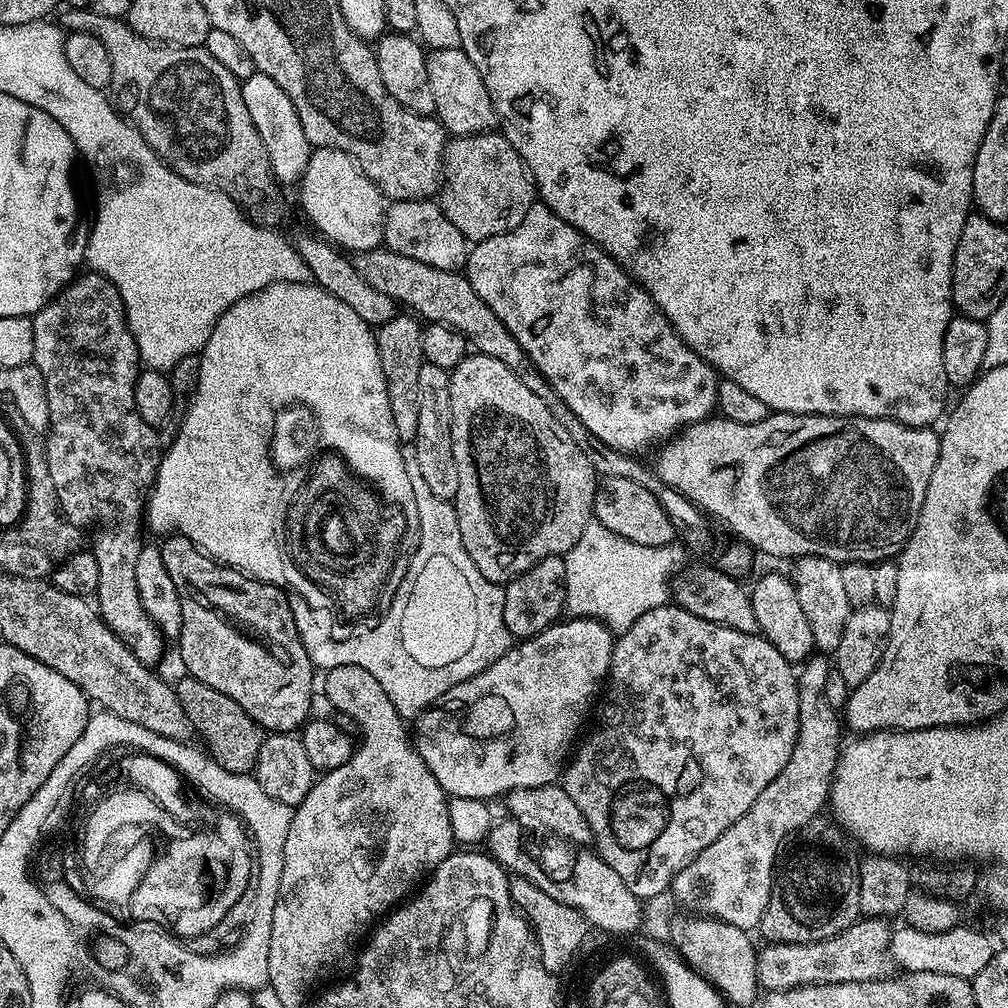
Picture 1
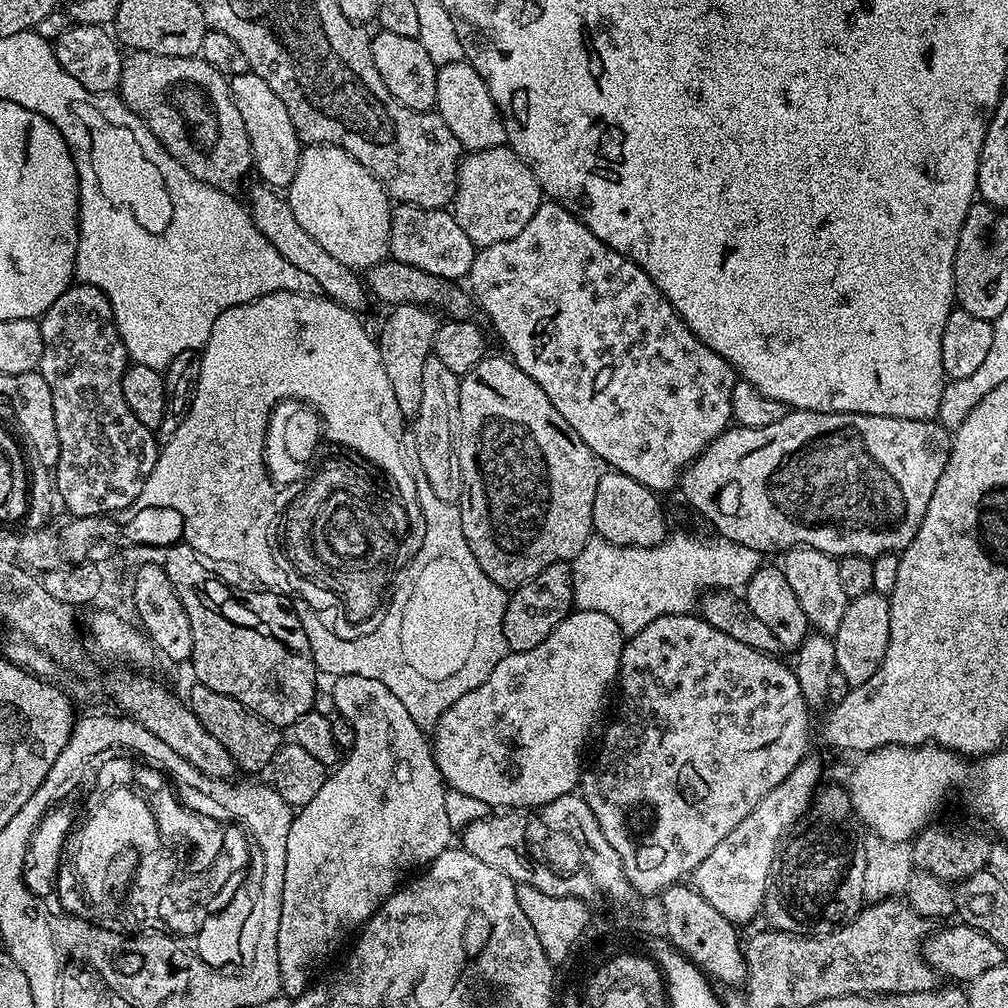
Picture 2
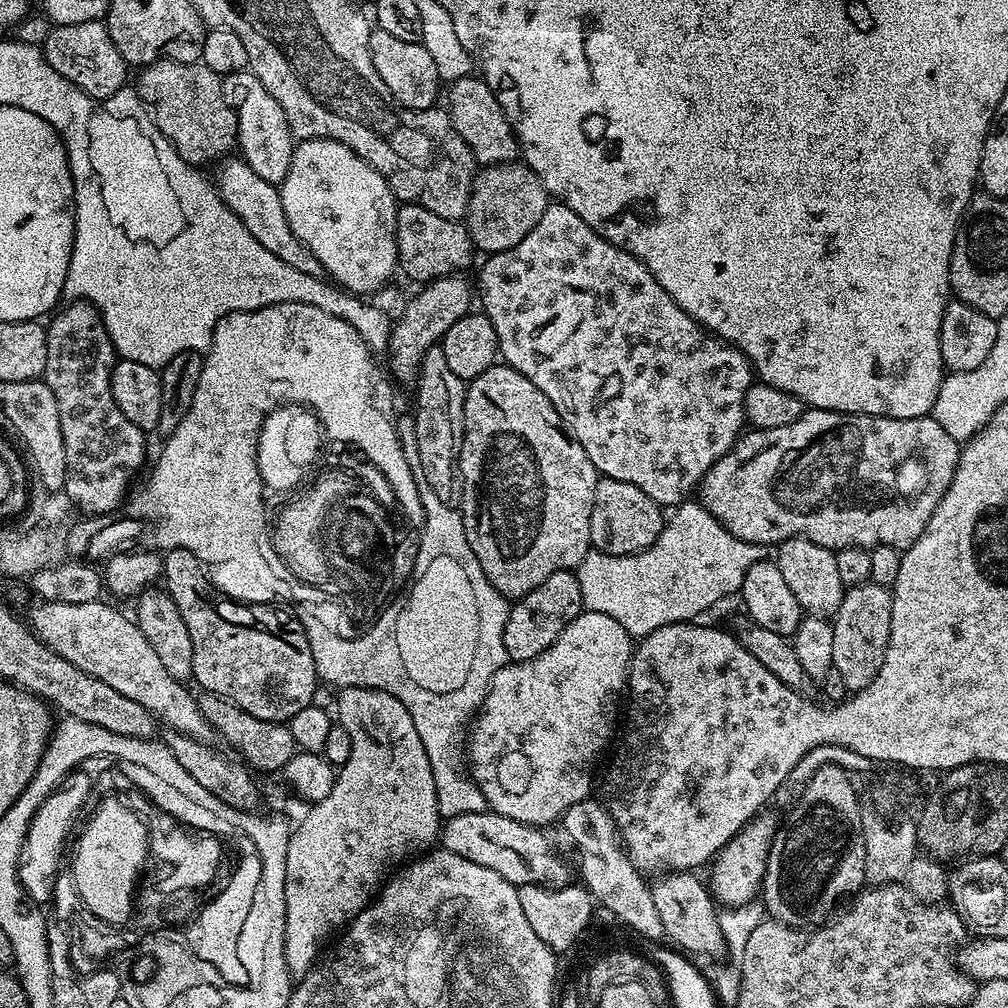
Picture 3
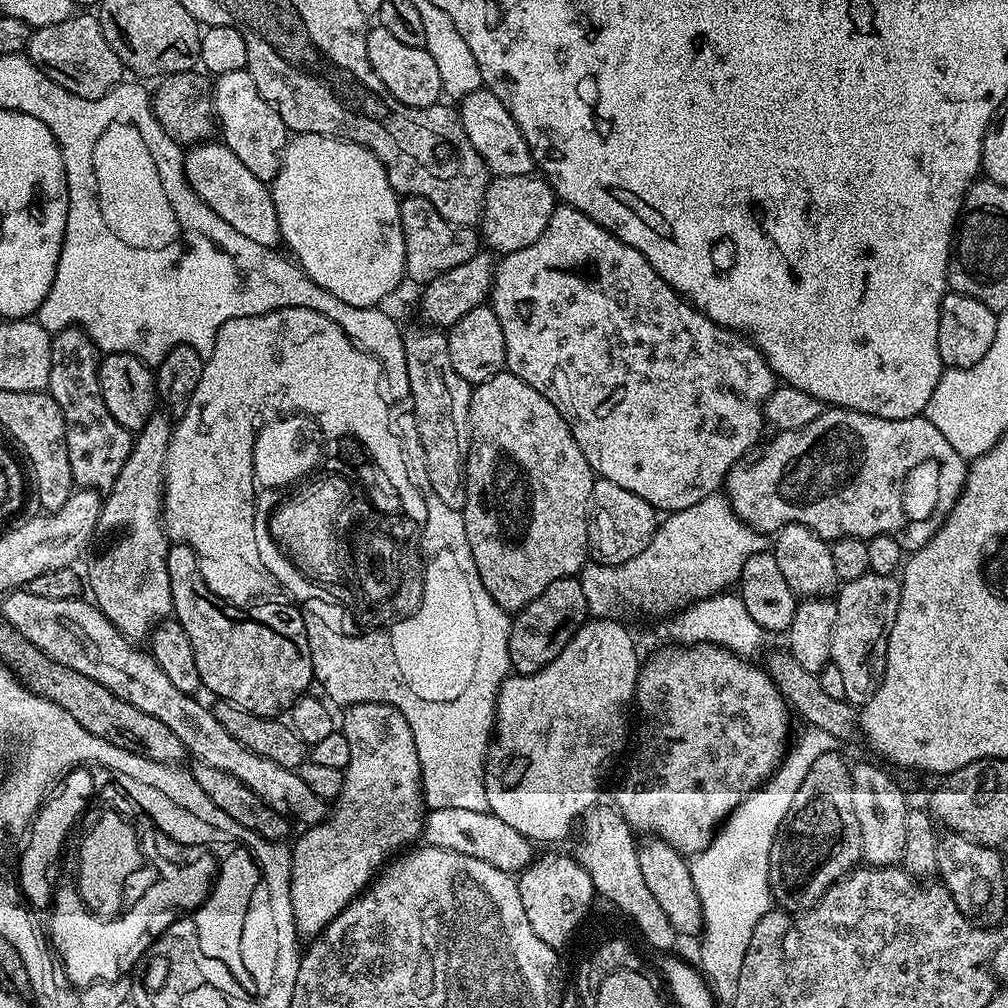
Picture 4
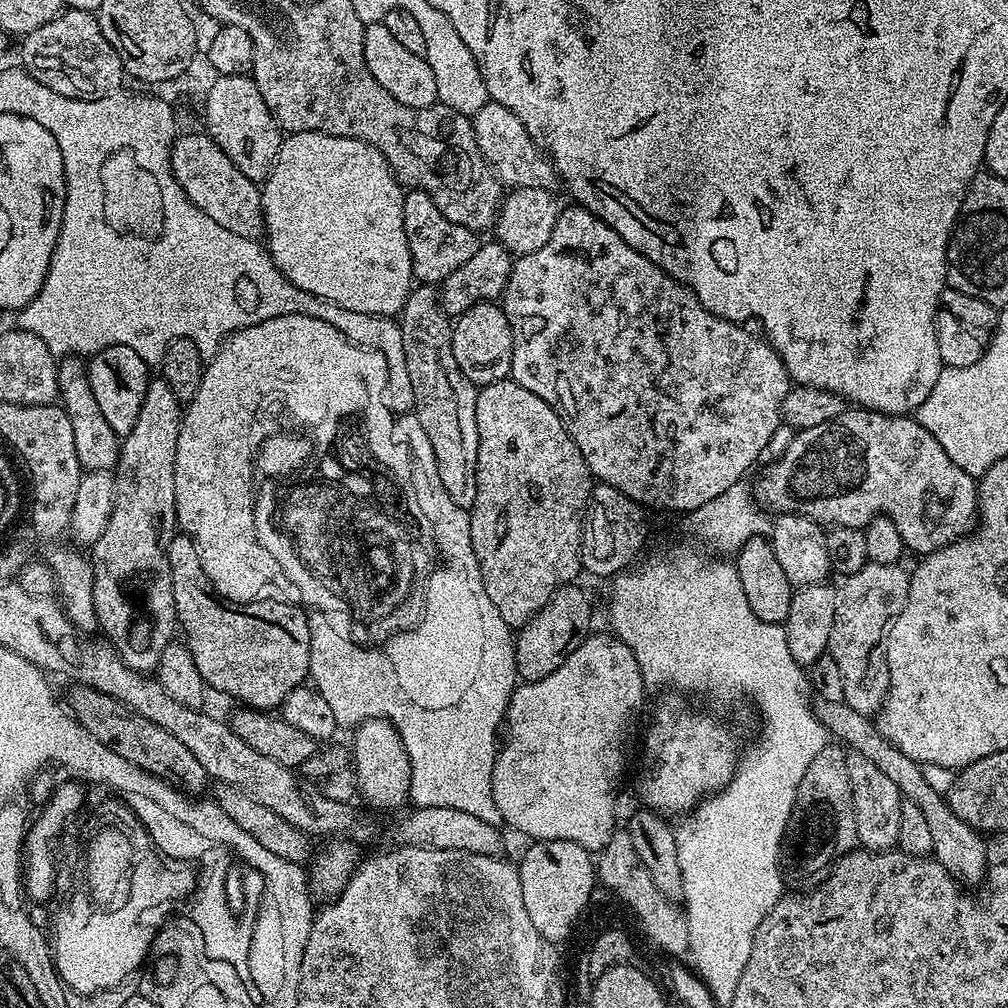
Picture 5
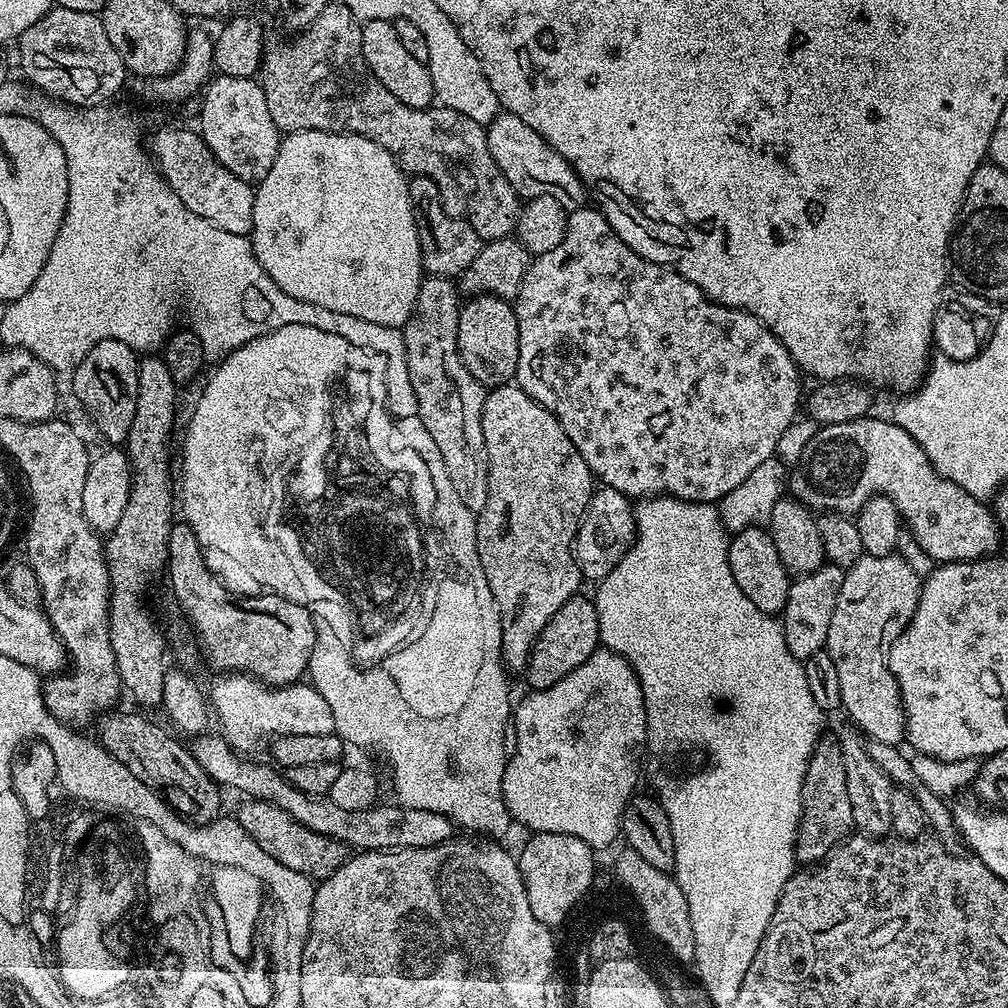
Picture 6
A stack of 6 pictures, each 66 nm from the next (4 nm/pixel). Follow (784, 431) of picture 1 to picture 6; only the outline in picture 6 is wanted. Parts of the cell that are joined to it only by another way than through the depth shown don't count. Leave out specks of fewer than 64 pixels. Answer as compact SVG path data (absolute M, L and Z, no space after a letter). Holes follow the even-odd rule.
M869 414L854 422L825 424L817 432L820 433L813 440L811 437L807 441L802 459L791 469L786 480L787 491L807 508L820 514L855 514L862 506L866 506L870 498L890 498L890 502L894 502L899 510L907 531L915 536L920 551L925 552L933 562L982 560L1001 547L1002 533L993 509L985 501L975 500L970 494L966 494L966 490L962 490L962 486L958 486L953 480L941 476L922 446L918 446L918 442L914 442L914 438L891 419L879 420L876 414Z

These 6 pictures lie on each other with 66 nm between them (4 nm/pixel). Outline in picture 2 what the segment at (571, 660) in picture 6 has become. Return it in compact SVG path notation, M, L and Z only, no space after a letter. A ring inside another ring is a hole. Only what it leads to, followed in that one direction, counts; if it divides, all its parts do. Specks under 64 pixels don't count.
M554 562L546 566L534 578L530 578L515 589L508 597L508 605L504 611L504 637L509 652L534 650L538 642L546 642L546 638L573 611L574 586L572 585L572 565L568 562Z

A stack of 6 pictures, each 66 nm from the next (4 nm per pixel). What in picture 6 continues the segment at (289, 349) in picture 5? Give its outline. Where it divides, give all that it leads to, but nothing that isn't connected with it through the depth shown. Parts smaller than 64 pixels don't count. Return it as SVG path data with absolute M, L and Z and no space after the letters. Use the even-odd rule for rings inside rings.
M282 326L282 330L274 330L270 334L264 334L246 342L242 347L235 348L219 361L220 364L213 372L212 377L204 386L196 406L192 410L192 417L188 420L188 434L184 438L184 478L178 482L178 500L184 503L183 523L189 524L194 530L194 534L200 543L200 549L204 552L204 561L209 570L221 580L230 591L238 596L276 596L276 588L280 592L290 594L290 576L286 576L286 561L288 552L283 547L271 547L267 545L267 540L260 534L260 527L257 524L259 488L259 468L261 460L268 457L273 452L289 452L292 448L300 448L300 444L308 444L320 428L326 427L325 411L323 399L326 398L326 382L331 380L331 376L349 371L351 360L365 359L365 352L357 348L346 338L338 338L338 334L330 334L326 330L318 330L318 326Z

